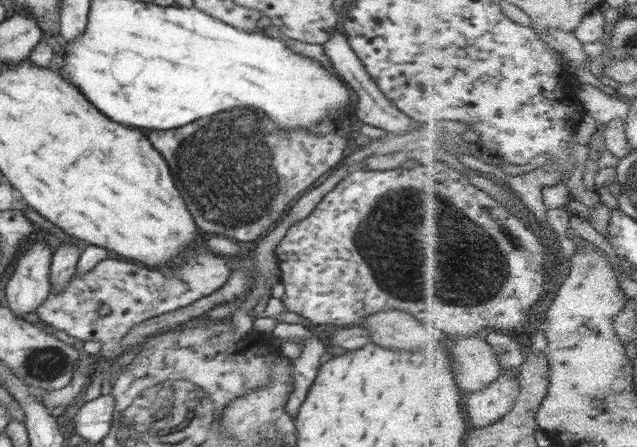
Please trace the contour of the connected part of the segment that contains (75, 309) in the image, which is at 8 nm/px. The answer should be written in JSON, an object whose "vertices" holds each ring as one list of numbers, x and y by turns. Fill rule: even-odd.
{"vertices":[[196,246,196,250,188,250,182,260,186,262,182,268,152,268,106,257,92,270,75,273,61,293,50,292,34,312,23,314,21,318,32,324,43,320,53,328,64,330,69,336,74,336,73,346,81,354,84,353,85,341,95,340,102,345,100,354,104,359,122,359,127,351,122,348,123,338,130,335,137,324,184,308,212,294,226,283,235,266,234,260,210,254,200,246],[100,306,108,306,110,314,102,316]]}

